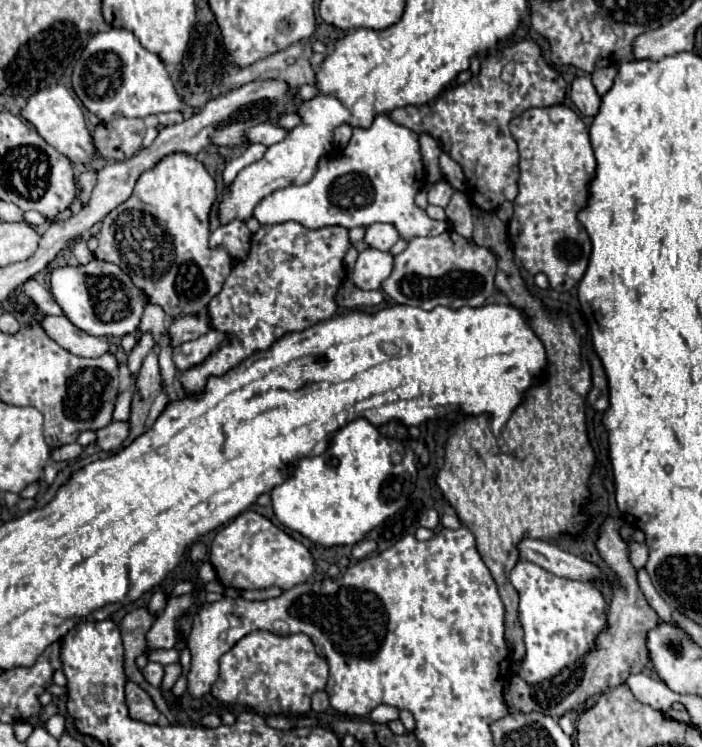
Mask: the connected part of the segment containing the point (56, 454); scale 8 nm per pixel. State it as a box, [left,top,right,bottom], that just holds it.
[52,443,82,461]

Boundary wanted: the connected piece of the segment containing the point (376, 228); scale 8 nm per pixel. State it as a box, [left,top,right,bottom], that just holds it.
[364,223,400,251]

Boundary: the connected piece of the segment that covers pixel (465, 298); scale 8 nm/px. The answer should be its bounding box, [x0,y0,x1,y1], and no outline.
[386,229,496,311]

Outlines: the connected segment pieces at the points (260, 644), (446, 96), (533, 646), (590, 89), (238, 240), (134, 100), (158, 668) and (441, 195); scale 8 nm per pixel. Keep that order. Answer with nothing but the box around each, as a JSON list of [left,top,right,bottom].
[[212,631,328,715],[390,41,566,213],[510,561,606,683],[570,77,600,115],[210,221,252,263],[72,27,198,121],[142,661,164,687],[428,179,454,207]]

